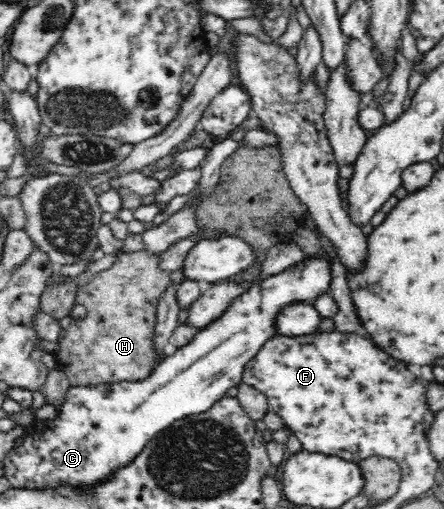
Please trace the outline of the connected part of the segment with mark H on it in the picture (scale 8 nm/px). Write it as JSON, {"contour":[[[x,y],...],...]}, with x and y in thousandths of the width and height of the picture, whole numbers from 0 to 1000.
{"contour":[[[324,489],[270,499],[257,523],[178,564],[171,597],[196,605],[196,623],[144,648],[122,695],[160,760],[320,749],[349,727],[360,711],[342,684],[354,601],[385,558],[383,534],[365,534],[356,513],[358,503],[338,503]]]}

